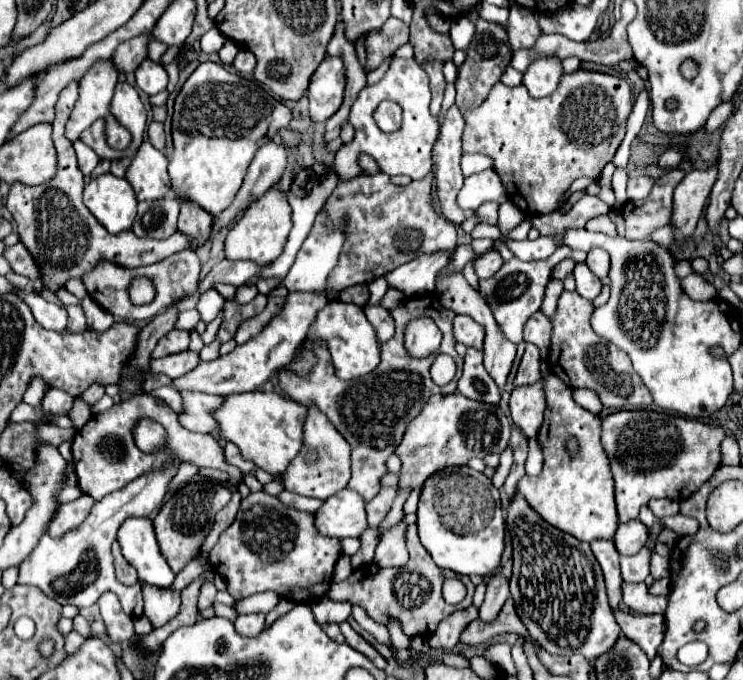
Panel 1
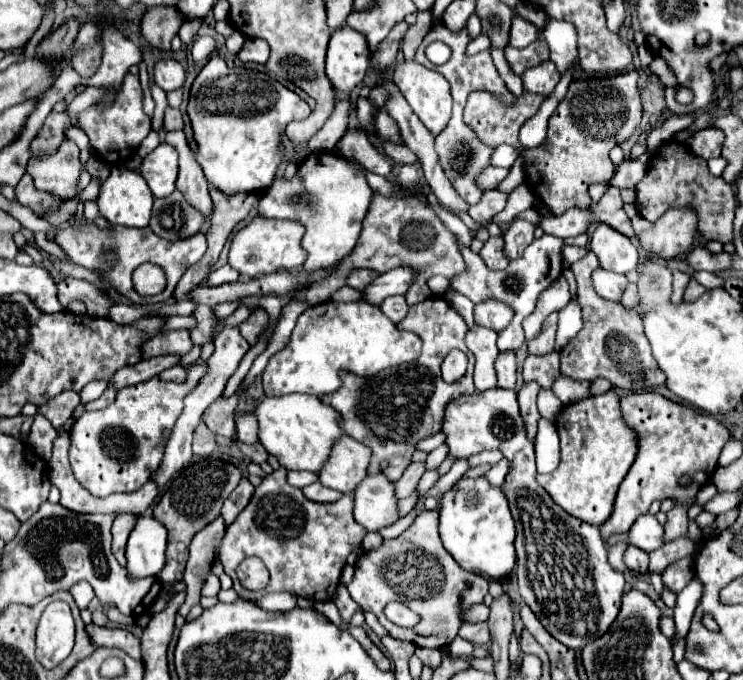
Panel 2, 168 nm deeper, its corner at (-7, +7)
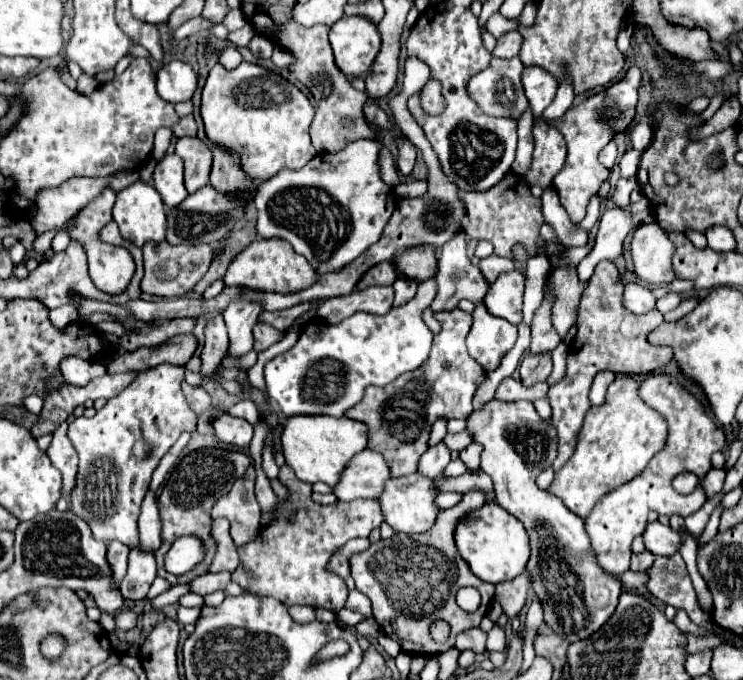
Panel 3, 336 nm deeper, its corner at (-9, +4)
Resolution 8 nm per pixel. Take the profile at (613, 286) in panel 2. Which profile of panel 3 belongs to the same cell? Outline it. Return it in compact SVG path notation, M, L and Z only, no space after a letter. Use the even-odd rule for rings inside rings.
M628 281L628 283L624 283L622 303L632 313L648 313L656 307L656 297L650 293L648 287L644 287L636 281Z

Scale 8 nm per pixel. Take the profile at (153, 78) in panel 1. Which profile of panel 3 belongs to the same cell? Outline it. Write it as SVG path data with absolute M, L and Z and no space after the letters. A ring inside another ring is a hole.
M170 61L158 71L158 95L168 103L188 101L196 89L198 77L184 61Z

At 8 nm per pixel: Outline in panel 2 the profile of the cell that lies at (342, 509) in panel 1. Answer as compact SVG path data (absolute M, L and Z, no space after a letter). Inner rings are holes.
M384 474L368 476L356 490L354 518L366 530L374 532L384 526L392 526L398 516L398 500L394 492L394 482Z

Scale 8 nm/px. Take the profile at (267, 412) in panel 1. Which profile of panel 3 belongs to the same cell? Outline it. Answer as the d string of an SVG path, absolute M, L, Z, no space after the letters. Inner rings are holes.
M298 415L286 417L280 435L282 453L286 455L286 465L294 469L298 479L306 483L324 481L330 487L338 481L340 471L346 463L362 449L366 449L366 425L346 417L326 417L326 415Z

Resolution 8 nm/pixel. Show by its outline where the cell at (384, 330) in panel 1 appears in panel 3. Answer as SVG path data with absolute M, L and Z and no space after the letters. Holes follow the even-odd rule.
M396 281L394 283L394 291L396 291L396 297L394 297L394 307L398 305L404 305L406 301L410 301L414 295L416 295L416 283L410 283L410 281Z

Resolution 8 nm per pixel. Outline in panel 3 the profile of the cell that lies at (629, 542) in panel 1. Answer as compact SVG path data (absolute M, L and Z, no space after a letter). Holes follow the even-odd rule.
M660 521L648 523L646 531L642 533L644 545L652 555L674 555L680 545L680 533L672 531L668 525L662 525Z

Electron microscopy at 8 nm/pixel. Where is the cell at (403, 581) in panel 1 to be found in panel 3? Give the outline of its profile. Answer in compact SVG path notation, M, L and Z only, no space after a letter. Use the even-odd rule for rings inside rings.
M468 491L462 495L458 505L438 513L436 525L426 533L420 535L394 533L392 539L380 541L378 545L372 543L368 551L356 553L350 559L352 579L356 581L356 589L368 595L368 599L372 601L372 617L380 623L380 627L388 627L388 629L392 627L392 633L402 643L400 645L402 651L414 655L444 653L454 647L454 639L460 631L478 627L482 617L486 615L486 609L494 597L494 585L486 585L486 583L480 585L478 577L474 577L468 565L458 557L454 545L454 527L458 519L478 509L484 501L486 501L484 491ZM466 585L476 587L482 595L482 603L474 613L462 611L454 599L456 591ZM434 617L448 621L452 627L450 639L444 645L440 643L436 645L428 637L428 627Z

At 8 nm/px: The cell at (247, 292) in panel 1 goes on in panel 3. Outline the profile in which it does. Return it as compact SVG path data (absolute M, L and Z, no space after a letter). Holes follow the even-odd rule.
M216 315L206 323L204 335L206 335L206 345L200 355L202 357L202 373L214 373L228 349L228 335L226 335L222 315Z

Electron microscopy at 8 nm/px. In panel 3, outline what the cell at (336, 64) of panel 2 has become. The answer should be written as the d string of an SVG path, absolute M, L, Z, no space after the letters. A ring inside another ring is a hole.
M342 17L330 27L334 61L346 77L360 77L370 71L380 51L380 33L364 17Z

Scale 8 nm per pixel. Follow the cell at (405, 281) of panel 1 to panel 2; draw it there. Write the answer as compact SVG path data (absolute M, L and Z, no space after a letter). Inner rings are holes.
M390 270L388 274L380 274L366 290L362 292L362 300L380 306L388 296L406 294L408 286L412 284L412 270Z

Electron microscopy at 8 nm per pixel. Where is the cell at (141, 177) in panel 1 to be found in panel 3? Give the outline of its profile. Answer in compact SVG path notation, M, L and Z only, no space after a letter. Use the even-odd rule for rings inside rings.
M164 155L152 173L154 189L168 207L174 207L188 195L182 179L182 159L178 155Z

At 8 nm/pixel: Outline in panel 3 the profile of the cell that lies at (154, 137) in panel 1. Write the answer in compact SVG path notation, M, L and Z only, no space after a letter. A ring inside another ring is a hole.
M180 137L176 141L176 155L184 161L184 185L188 193L194 193L208 185L212 151L198 137Z

